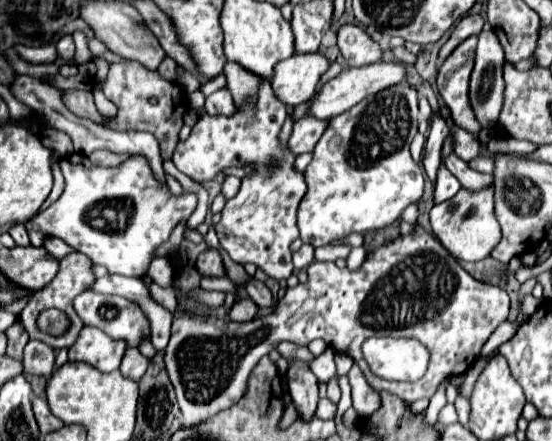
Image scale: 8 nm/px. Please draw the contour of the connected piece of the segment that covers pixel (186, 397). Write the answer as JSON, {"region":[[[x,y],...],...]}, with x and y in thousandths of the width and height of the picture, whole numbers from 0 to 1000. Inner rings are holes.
{"region":[[[763,515],[741,537],[723,537],[712,556],[697,556],[697,565],[676,569],[650,615],[614,610],[607,596],[589,592],[567,592],[556,605],[556,637],[542,642],[531,655],[520,655],[516,673],[498,687],[495,705],[487,714],[466,719],[451,732],[422,732],[397,719],[332,719],[332,710],[313,714],[310,737],[310,769],[299,791],[299,828],[306,859],[317,878],[317,896],[332,937],[332,964],[357,964],[371,955],[371,946],[422,923],[437,900],[447,891],[447,859],[458,841],[458,828],[476,805],[487,805],[505,773],[527,773],[534,782],[560,782],[567,769],[585,769],[603,796],[625,800],[639,810],[639,819],[654,832],[658,850],[665,855],[668,873],[679,887],[701,887],[737,918],[777,905],[792,887],[795,868],[803,859],[839,850],[868,810],[868,796],[875,778],[886,769],[886,760],[918,723],[922,714],[922,669],[908,651],[893,651],[882,642],[871,642],[857,633],[842,610],[835,610],[824,592],[824,583],[781,533],[770,528]],[[679,760],[734,760],[734,764],[755,764],[777,796],[781,796],[781,823],[770,846],[770,855],[759,859],[759,873],[734,873],[716,864],[690,864],[683,859],[661,814],[654,810],[654,778],[661,764]]]}

